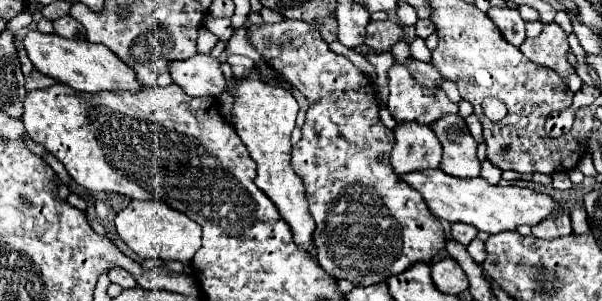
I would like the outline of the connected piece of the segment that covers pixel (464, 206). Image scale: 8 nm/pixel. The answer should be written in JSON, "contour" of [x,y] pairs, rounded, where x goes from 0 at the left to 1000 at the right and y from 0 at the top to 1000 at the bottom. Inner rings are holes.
{"contour":[[[706,561],[663,581],[663,601],[676,608],[689,635],[699,641],[713,701],[739,728],[746,741],[779,741],[806,774],[832,774],[832,767],[855,767],[862,748],[892,748],[899,741],[919,694],[929,694],[932,674],[912,648],[889,641],[869,621],[832,621],[812,615],[806,595],[759,595],[733,575],[733,561]]]}

